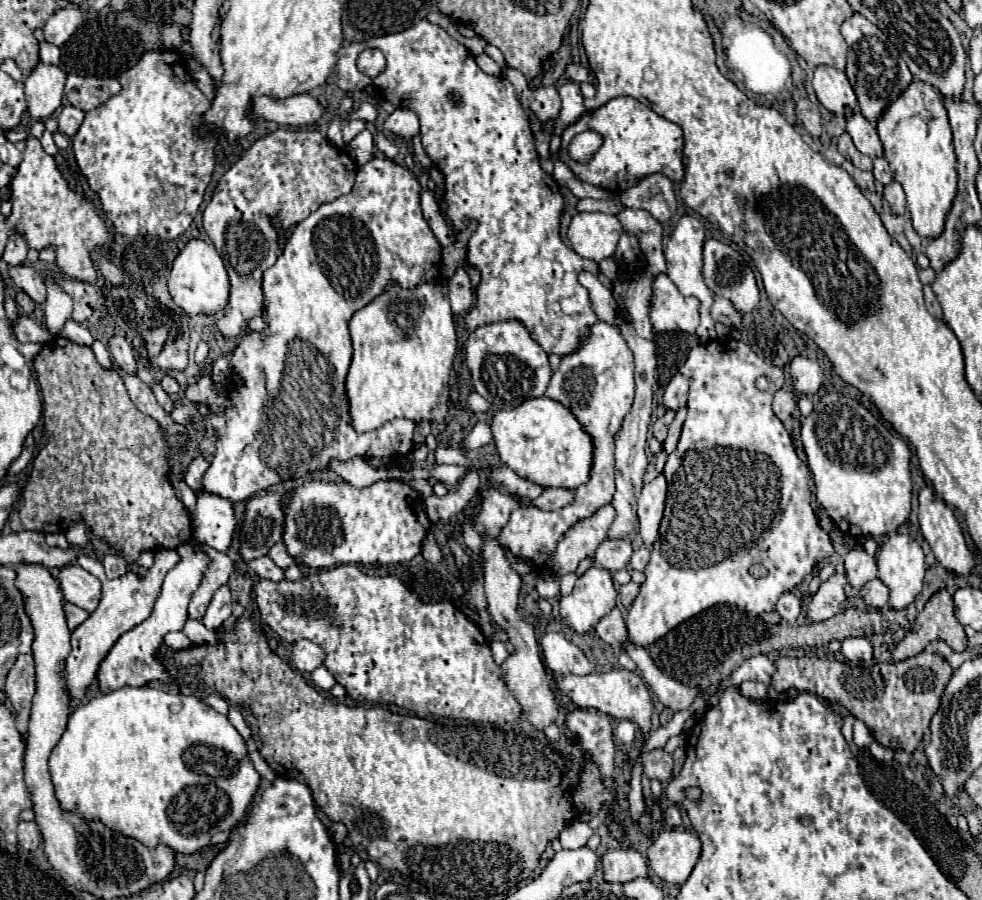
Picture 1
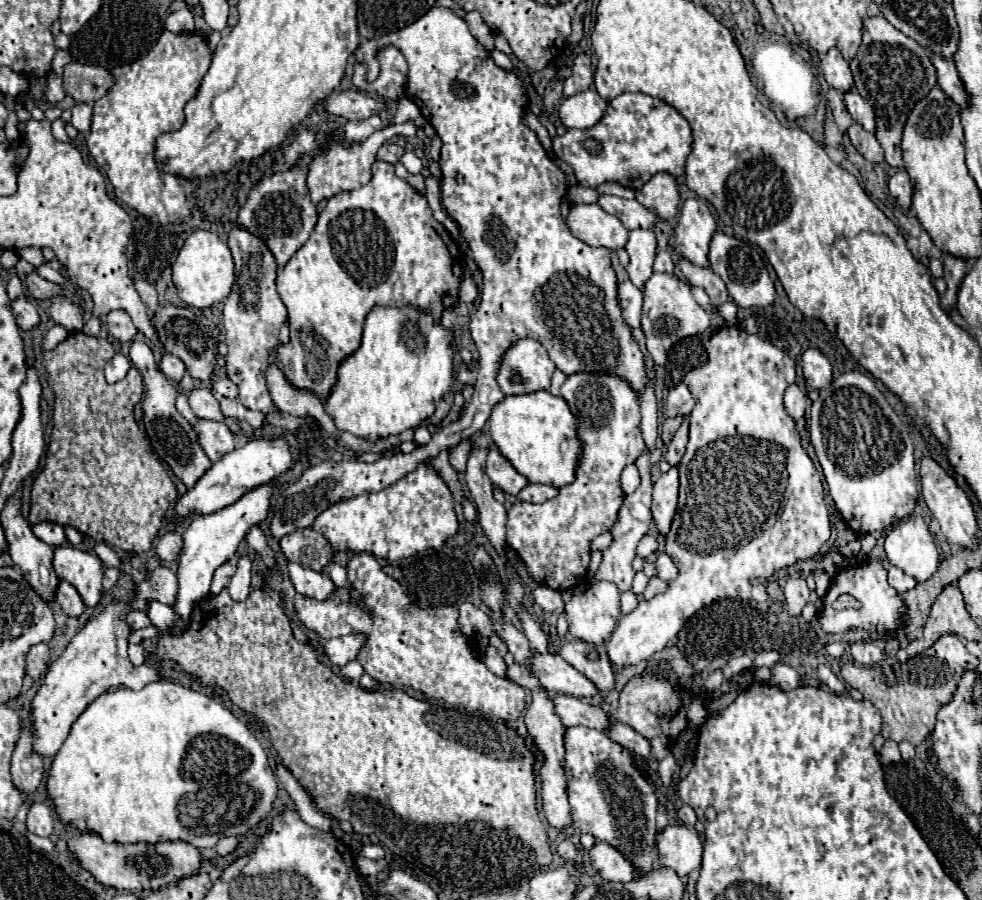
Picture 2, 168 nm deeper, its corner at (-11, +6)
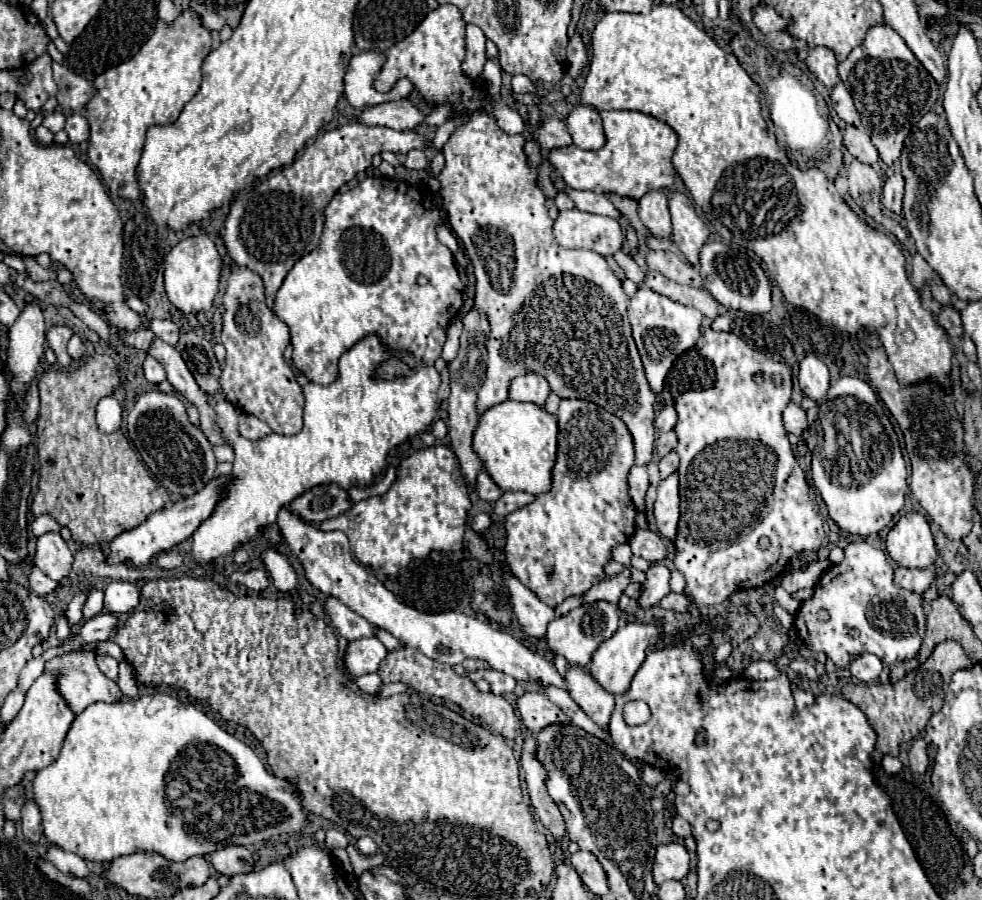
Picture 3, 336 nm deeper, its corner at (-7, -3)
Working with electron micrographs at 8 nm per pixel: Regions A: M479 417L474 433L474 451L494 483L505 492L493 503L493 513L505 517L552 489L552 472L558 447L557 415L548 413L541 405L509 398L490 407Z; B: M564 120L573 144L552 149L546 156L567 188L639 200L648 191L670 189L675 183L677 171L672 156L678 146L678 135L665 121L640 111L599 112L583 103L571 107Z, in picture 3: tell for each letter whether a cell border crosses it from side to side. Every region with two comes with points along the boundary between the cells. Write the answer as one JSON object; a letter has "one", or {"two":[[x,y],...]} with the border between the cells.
{"A":{"two":[[505,492],[507,490],[522,490],[535,496]]},"B":{"two":[[601,112],[600,118],[605,139],[603,144],[594,150],[584,149],[573,144]]}}

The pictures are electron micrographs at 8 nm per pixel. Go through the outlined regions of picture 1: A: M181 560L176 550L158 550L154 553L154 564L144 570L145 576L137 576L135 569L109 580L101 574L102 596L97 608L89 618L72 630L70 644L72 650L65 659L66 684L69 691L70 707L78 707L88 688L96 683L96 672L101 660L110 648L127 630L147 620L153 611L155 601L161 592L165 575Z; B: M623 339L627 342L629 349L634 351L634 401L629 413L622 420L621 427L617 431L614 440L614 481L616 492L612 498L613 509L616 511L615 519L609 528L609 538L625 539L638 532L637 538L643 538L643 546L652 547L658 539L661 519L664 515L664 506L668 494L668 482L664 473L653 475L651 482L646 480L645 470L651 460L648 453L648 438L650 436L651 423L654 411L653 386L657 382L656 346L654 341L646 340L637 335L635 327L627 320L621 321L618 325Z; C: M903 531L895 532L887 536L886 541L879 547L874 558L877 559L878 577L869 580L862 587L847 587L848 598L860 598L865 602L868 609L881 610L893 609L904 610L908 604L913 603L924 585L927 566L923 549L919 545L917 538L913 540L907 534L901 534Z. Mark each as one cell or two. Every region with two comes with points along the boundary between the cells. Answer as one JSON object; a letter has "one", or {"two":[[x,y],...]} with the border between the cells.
{"A":"one","B":{"two":[[645,479],[637,498],[637,530]]},"C":{"two":[[878,577],[888,589],[887,607]]}}

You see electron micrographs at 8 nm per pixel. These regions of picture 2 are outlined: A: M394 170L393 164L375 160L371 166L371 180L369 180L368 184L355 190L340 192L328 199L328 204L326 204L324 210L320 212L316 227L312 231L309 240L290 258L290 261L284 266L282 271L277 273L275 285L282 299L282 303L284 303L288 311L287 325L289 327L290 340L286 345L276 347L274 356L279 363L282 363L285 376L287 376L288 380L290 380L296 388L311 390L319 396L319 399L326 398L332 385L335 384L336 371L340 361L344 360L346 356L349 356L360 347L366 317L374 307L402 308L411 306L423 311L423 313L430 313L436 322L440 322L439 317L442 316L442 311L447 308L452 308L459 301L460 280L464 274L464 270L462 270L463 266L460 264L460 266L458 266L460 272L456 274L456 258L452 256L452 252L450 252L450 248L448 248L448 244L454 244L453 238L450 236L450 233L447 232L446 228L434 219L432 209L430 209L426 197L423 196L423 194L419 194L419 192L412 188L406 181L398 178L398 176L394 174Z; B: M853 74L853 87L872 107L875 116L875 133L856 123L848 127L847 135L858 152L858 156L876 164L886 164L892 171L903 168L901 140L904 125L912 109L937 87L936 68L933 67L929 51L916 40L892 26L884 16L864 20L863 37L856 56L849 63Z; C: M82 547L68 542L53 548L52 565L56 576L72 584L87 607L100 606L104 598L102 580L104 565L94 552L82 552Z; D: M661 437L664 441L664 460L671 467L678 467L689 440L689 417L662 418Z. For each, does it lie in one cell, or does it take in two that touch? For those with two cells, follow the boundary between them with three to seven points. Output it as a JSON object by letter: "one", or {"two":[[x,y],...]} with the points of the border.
{"A":"one","B":{"two":[[875,133],[875,138],[883,150],[885,163]]},"C":"one","D":{"two":[[683,417],[675,433],[665,448]]}}

